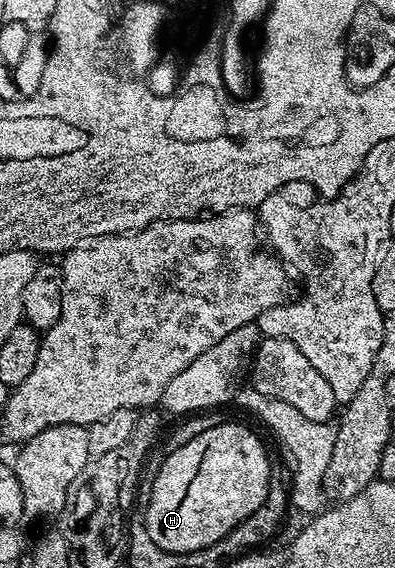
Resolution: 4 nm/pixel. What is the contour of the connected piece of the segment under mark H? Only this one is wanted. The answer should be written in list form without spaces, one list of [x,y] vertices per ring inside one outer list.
[[[215,424],[177,445],[160,462],[147,496],[147,532],[171,552],[203,548],[254,516],[270,484],[271,460],[258,434],[243,424]]]

